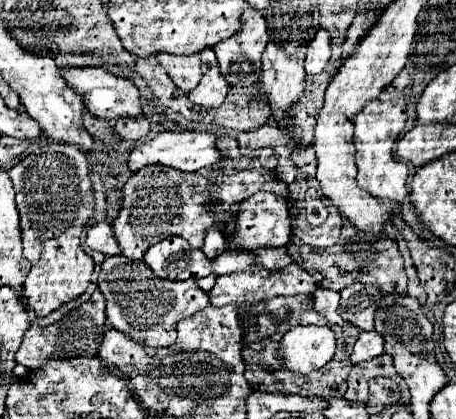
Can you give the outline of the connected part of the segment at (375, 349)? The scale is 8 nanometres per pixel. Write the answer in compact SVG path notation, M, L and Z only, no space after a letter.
M375 330L361 332L351 354L351 364L361 364L383 354L383 336Z

